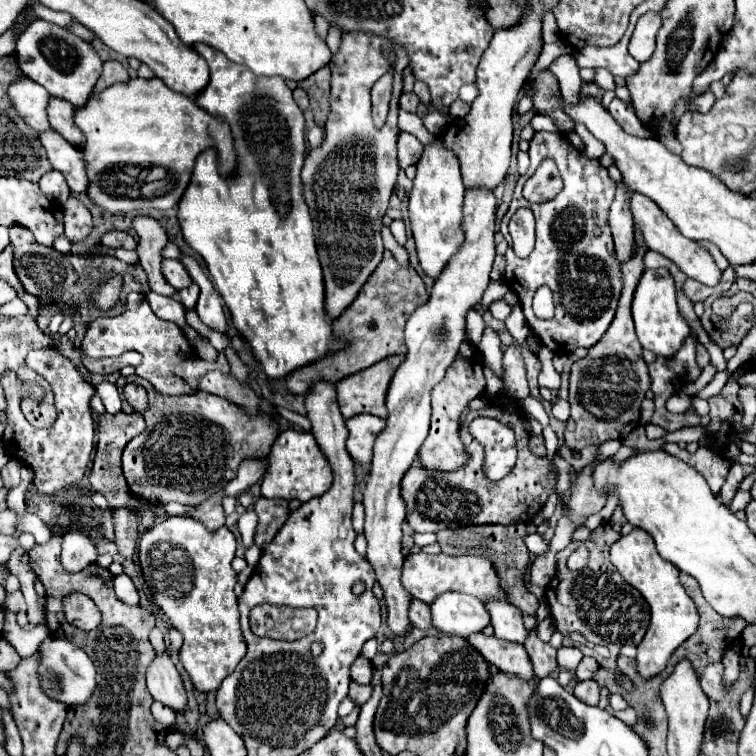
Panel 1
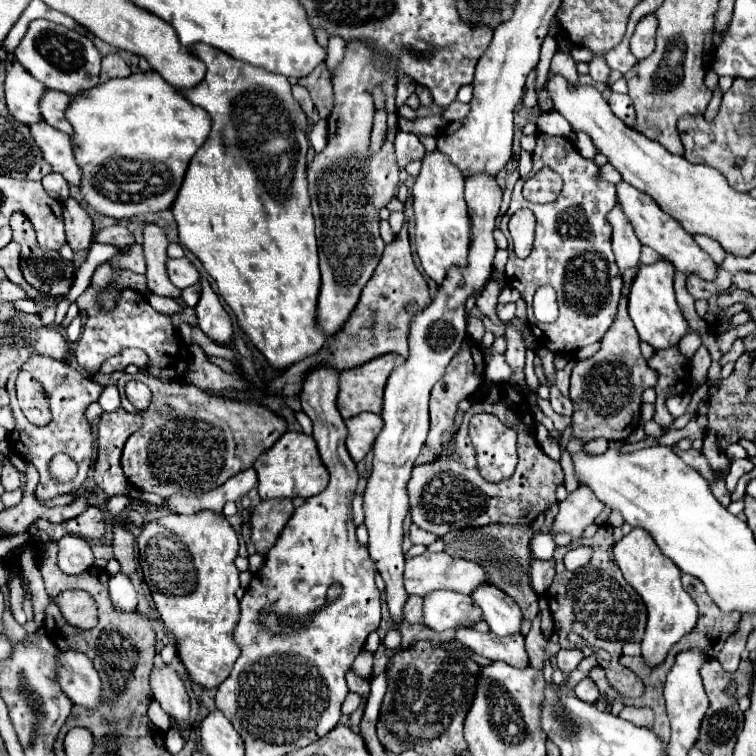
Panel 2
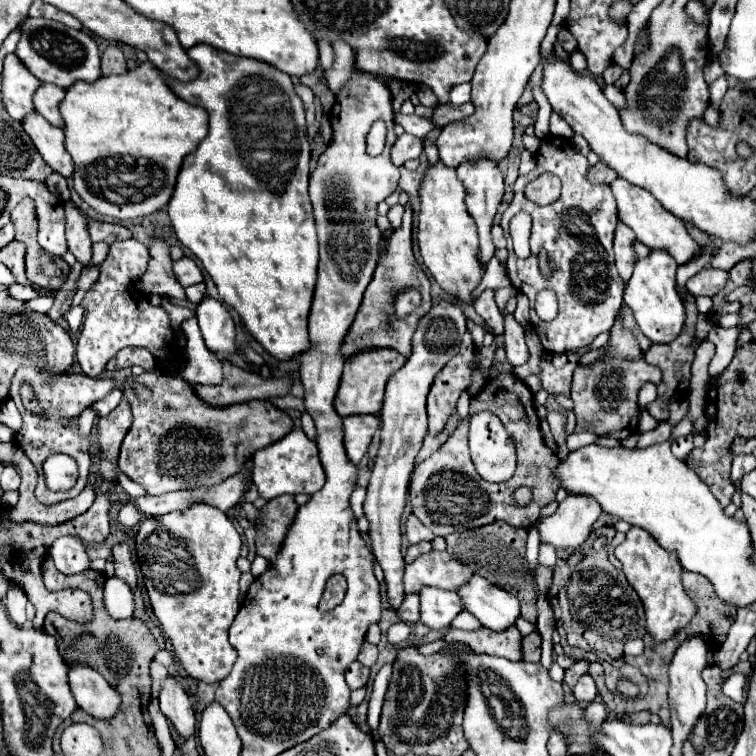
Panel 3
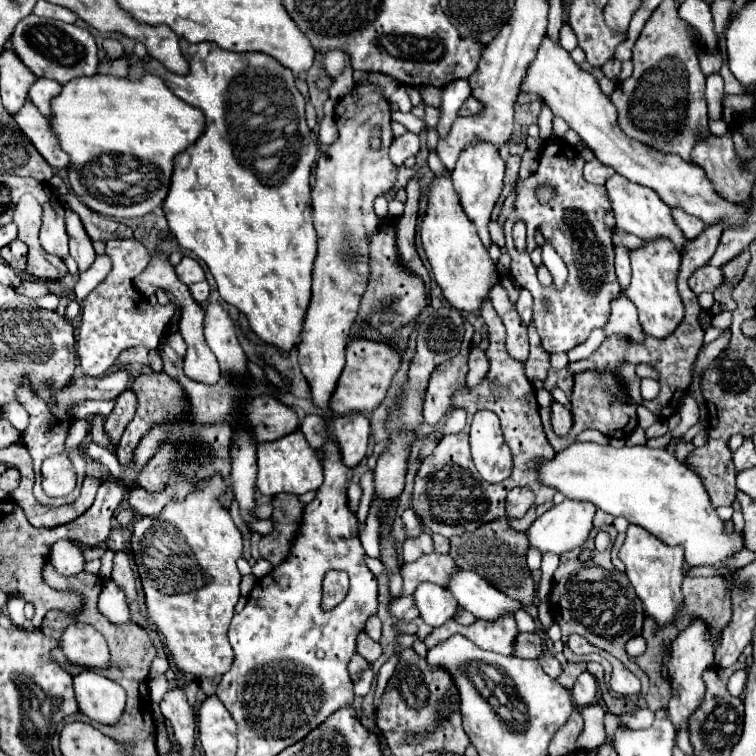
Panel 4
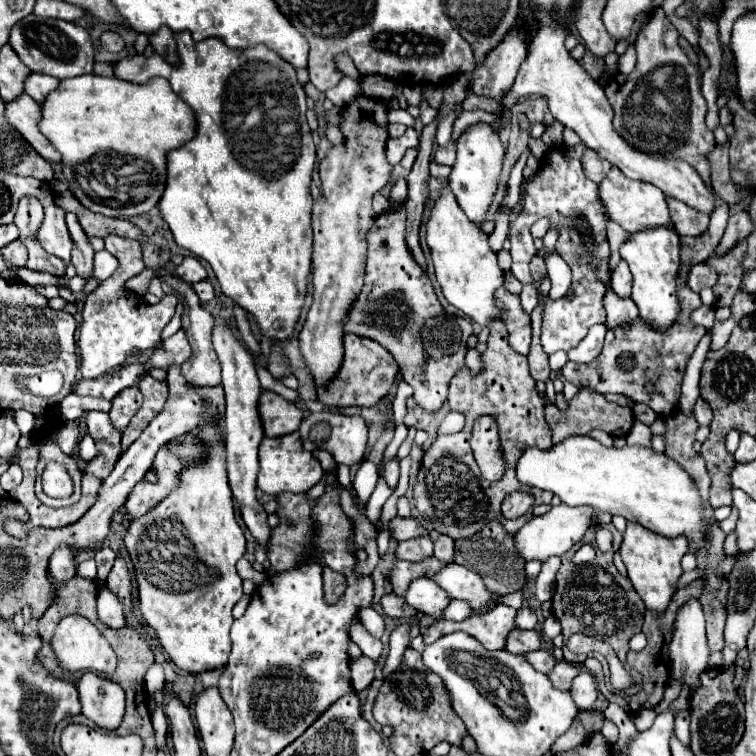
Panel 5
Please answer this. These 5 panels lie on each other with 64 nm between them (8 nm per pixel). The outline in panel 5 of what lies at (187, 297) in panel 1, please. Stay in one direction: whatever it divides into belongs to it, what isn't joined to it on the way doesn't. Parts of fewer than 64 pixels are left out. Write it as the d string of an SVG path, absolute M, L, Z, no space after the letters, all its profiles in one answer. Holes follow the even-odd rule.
M202 280L198 284L192 284L192 288L198 294L200 302L210 302L214 298L214 288L212 288L212 284L208 280Z

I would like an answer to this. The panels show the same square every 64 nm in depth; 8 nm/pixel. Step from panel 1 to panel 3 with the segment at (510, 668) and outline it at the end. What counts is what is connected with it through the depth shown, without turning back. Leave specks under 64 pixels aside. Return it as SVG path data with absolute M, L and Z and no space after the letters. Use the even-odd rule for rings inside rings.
M450 628L444 642L462 642L478 654L502 656L508 660L522 660L522 634L518 628L508 628L508 632L492 632L490 628L480 630L456 630Z

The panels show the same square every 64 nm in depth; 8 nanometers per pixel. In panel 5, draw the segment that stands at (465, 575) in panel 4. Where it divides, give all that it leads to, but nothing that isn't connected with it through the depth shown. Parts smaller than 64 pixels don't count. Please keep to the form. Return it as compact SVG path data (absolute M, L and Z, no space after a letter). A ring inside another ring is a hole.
M454 562L442 568L432 580L438 582L454 600L468 602L472 612L488 610L500 604L500 596L496 592L490 592L476 572Z

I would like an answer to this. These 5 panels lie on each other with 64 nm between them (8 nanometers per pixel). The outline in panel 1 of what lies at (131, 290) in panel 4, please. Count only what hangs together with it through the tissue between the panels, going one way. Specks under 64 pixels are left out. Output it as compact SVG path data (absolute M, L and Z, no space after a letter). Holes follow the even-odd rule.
M131 292L128 294L126 306L128 306L128 310L122 316L98 318L88 326L86 338L80 348L82 354L92 356L92 358L104 358L104 356L120 356L122 352L128 352L128 350L140 352L142 362L135 369L135 374L152 382L154 390L162 396L184 396L184 394L198 392L200 378L212 370L220 370L224 376L230 376L230 366L222 352L218 354L216 362L202 360L192 350L192 346L190 346L188 338L184 336L184 332L180 330L180 326L158 318L152 312L144 294ZM190 360L192 360L192 364L190 364Z

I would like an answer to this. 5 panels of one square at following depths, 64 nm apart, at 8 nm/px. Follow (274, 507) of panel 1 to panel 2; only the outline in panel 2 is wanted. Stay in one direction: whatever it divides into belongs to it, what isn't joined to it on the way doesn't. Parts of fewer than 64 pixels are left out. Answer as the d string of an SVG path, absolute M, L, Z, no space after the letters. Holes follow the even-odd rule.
M290 498L262 500L256 508L252 508L252 514L250 514L252 534L250 534L250 538L256 546L256 552L266 556L266 552L274 546L282 528L290 520L292 512L294 512L294 506L292 506Z

